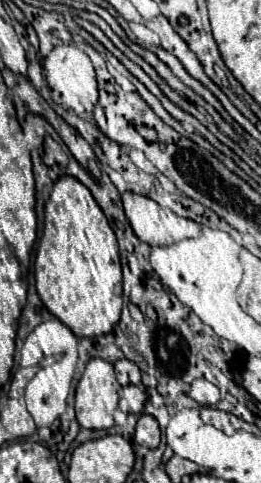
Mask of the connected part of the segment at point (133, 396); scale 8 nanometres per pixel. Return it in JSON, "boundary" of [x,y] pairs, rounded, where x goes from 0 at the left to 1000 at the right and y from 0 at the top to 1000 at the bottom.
{"boundary":[[[483,797],[460,805],[460,847],[475,855],[544,855],[559,834],[559,810],[521,797]]]}

